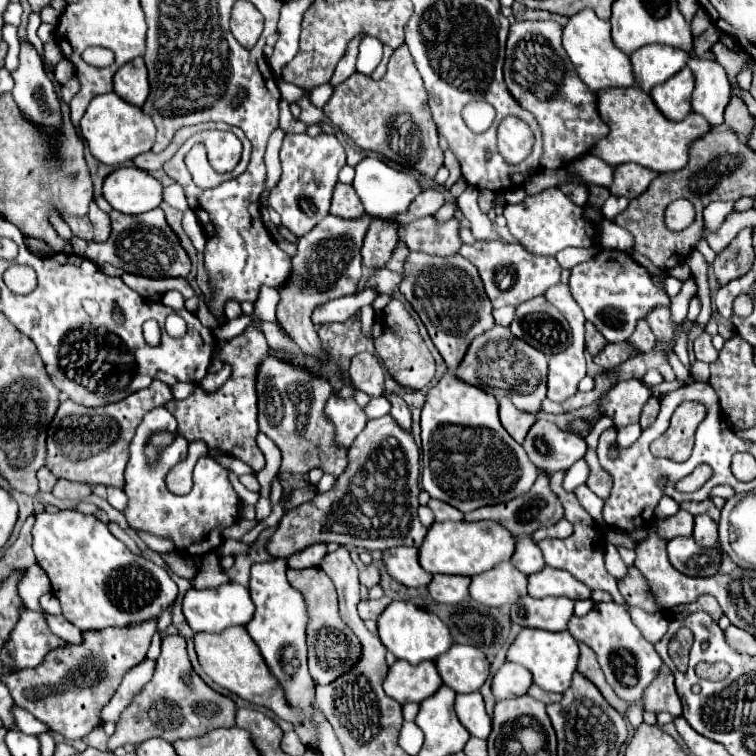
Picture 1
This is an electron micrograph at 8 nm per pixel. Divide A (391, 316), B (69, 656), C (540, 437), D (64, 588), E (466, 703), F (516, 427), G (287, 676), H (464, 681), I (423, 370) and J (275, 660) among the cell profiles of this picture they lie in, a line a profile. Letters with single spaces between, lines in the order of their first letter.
A I
B
C
D
E
F
G J
H

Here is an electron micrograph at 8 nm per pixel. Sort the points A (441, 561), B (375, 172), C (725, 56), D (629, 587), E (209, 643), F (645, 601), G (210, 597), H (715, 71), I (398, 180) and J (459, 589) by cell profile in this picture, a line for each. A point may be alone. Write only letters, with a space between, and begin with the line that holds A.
A
B I
C
D F
E
G
H
J

